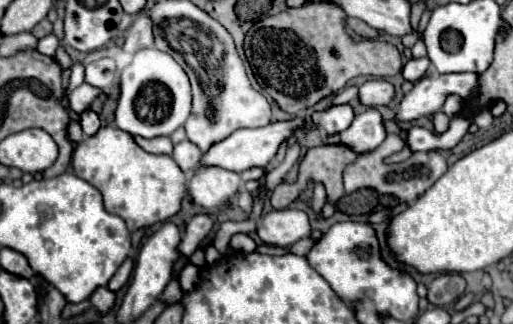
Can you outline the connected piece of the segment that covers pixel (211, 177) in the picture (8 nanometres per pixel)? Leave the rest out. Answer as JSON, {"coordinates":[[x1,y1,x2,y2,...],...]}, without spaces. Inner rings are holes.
{"coordinates":[[199,167,189,175,189,195,195,205,217,209,237,195,243,185,241,177,223,167]]}

